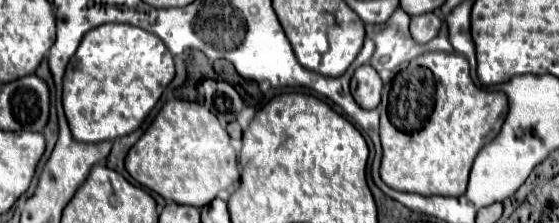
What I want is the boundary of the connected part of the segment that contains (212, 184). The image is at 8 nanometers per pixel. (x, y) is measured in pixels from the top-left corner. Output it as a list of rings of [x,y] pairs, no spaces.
[[[171,99],[161,107],[143,137],[129,149],[125,167],[143,187],[167,201],[193,207],[209,205],[221,189],[229,189],[239,181],[237,153],[219,119],[203,105],[181,99]]]

